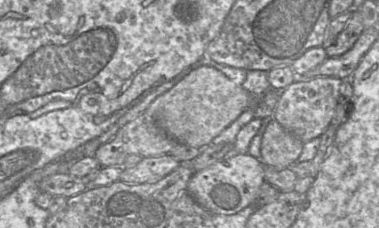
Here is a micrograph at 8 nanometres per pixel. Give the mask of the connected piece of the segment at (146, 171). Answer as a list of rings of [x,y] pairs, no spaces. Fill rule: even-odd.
[[[170,154],[143,157],[135,166],[123,169],[119,180],[128,184],[153,183],[179,165],[180,163]]]

